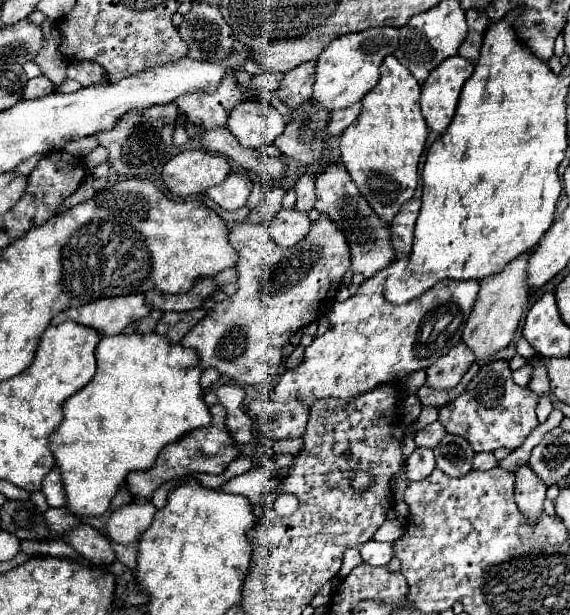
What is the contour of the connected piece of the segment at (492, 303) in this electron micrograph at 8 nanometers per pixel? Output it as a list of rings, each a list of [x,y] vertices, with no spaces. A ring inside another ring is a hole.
[[[532,250],[518,256],[518,260],[512,260],[502,272],[498,272],[498,276],[486,276],[486,280],[480,280],[478,300],[476,300],[476,304],[470,312],[470,318],[466,322],[466,328],[462,332],[462,340],[476,354],[476,360],[490,360],[494,352],[506,348],[512,342],[514,332],[516,332],[520,318],[530,300],[528,272],[526,272],[530,256],[532,256]]]

